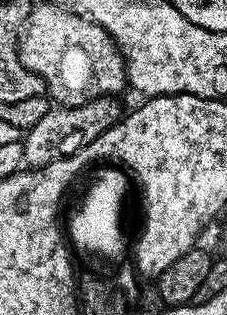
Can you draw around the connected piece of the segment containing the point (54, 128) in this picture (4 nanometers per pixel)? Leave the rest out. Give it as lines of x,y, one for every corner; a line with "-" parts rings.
97,96
93,100
74,103
74,108
54,107
35,126
28,129
23,138
24,163
34,168
41,168
45,164
50,164
63,156
70,156
83,146
95,142
99,134
103,134
113,124
117,123
123,115
120,99
112,96

